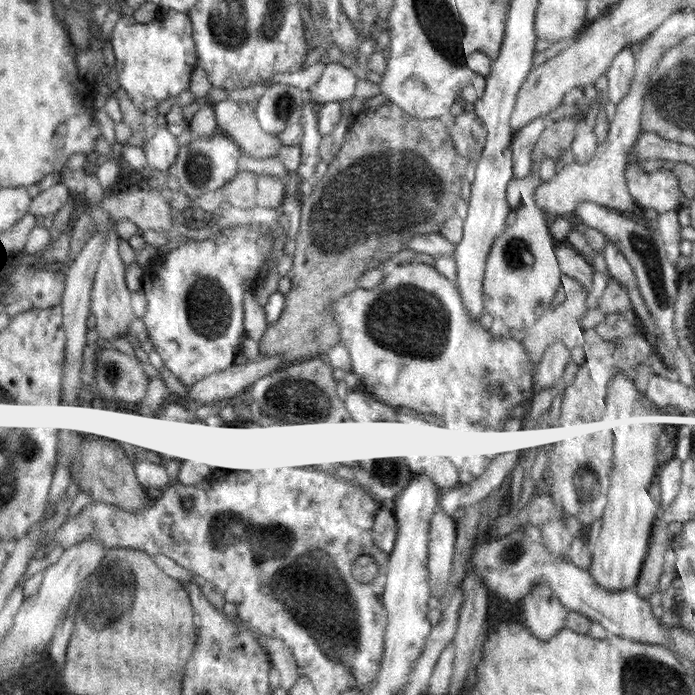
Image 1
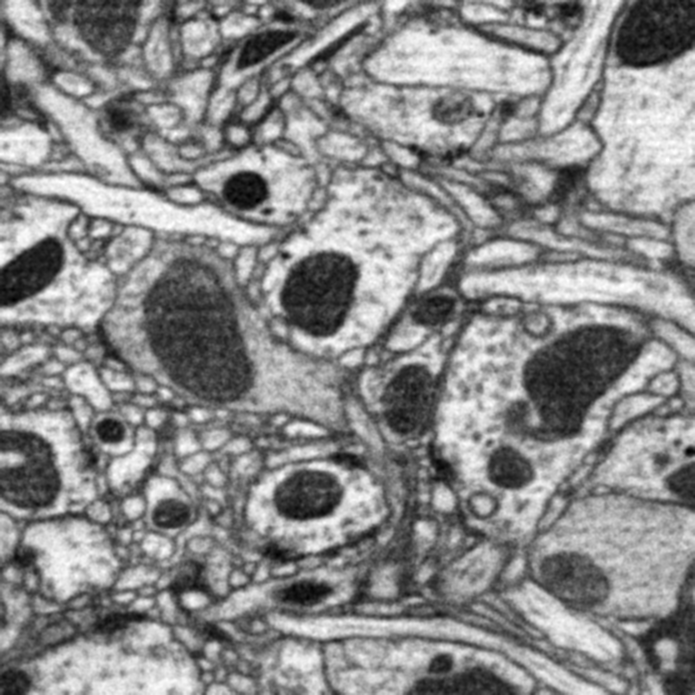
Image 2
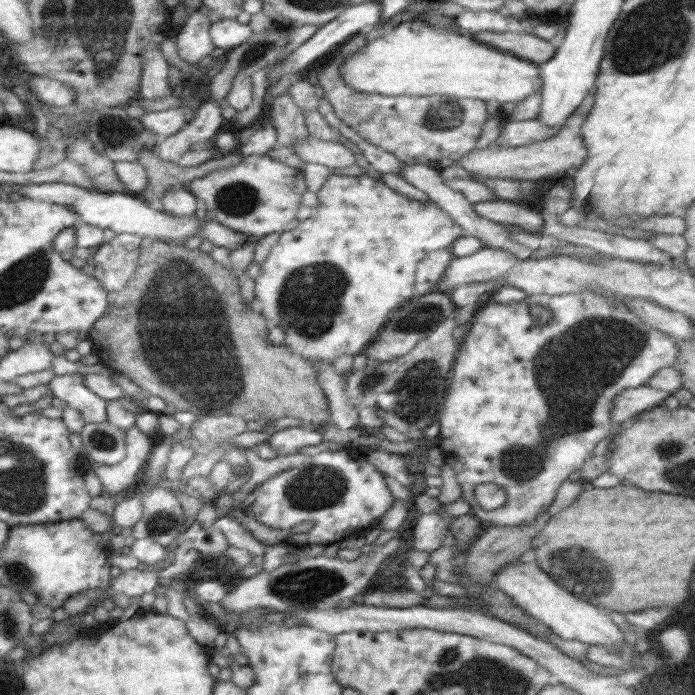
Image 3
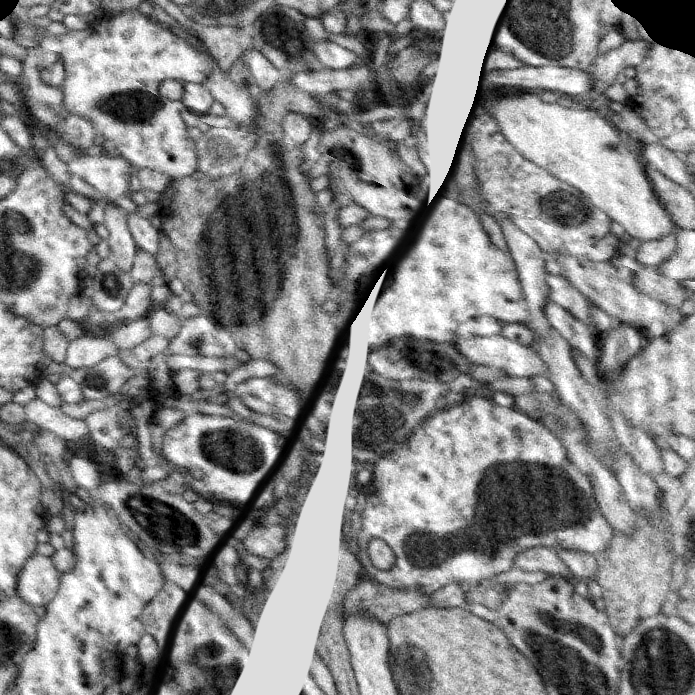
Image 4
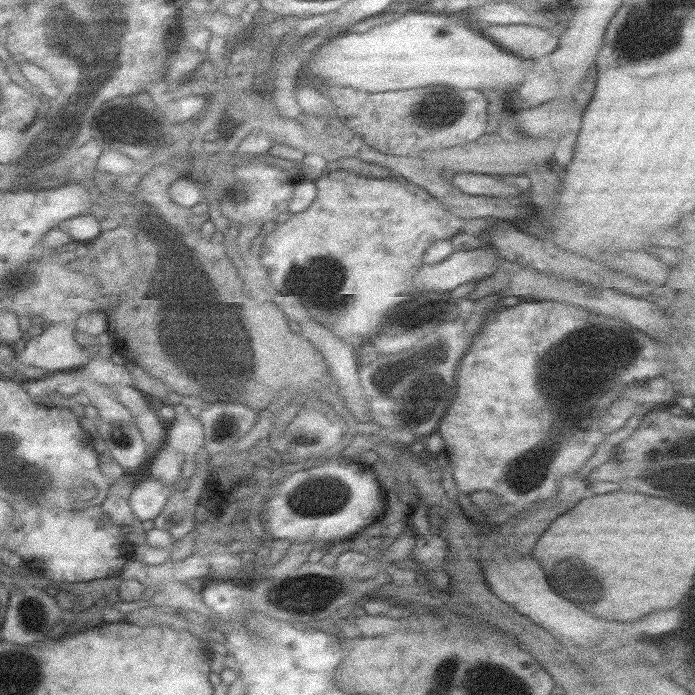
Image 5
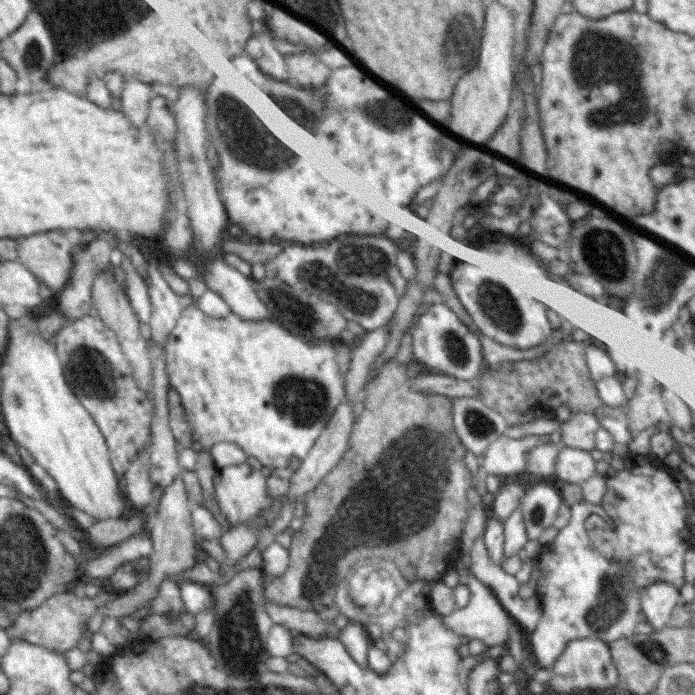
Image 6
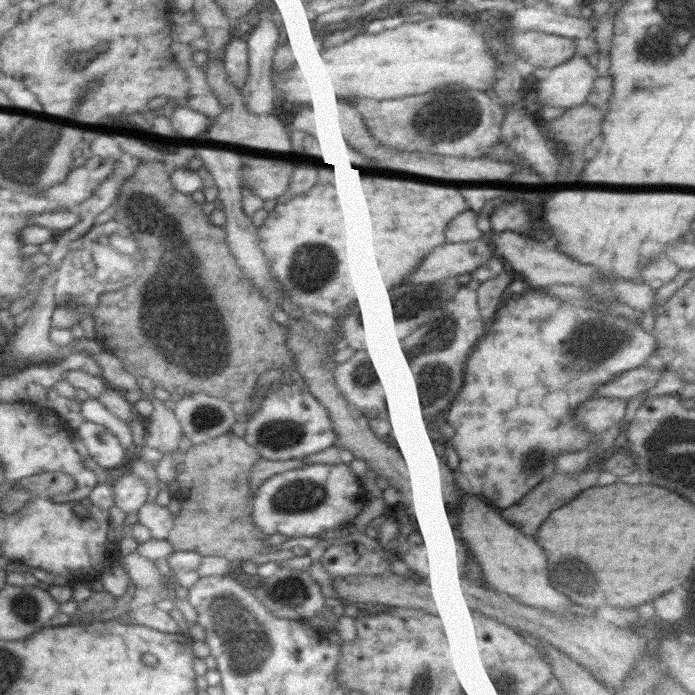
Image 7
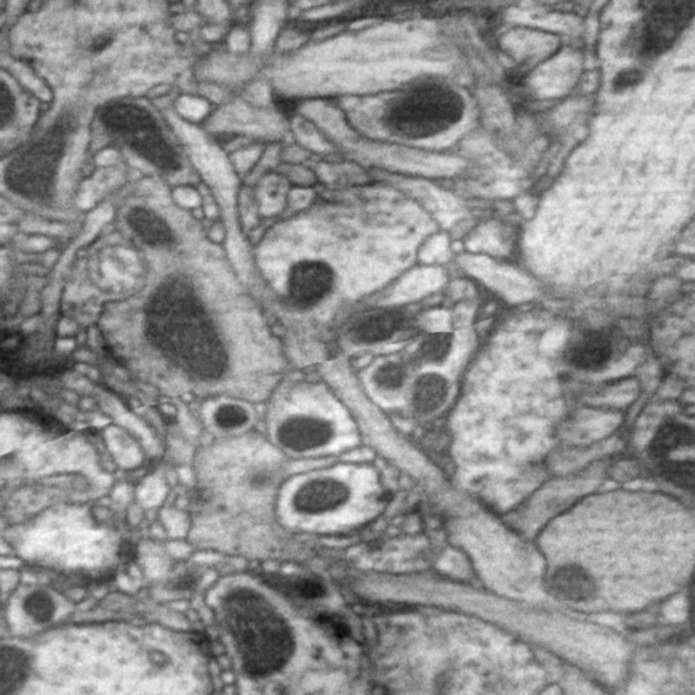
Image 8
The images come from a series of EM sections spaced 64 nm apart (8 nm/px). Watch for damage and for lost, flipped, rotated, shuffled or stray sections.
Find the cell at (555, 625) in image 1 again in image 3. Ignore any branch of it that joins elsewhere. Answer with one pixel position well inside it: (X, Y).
(566, 153)

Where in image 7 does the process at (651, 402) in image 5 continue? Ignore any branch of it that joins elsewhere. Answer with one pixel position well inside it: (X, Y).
(628, 385)

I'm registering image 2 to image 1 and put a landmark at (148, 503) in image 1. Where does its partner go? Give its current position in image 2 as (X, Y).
(485, 545)

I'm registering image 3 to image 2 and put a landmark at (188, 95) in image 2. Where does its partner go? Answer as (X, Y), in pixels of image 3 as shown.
(180, 103)

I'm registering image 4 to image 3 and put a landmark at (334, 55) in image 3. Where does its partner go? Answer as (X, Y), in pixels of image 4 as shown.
(513, 95)

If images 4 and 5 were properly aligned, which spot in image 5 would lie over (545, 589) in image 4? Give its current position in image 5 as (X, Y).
(644, 432)

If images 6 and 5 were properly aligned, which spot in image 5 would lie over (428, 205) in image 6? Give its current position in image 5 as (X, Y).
(436, 470)

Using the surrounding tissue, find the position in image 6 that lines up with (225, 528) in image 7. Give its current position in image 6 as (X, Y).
(560, 363)

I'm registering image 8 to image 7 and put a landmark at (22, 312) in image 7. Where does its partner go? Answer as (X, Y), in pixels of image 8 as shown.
(28, 320)

